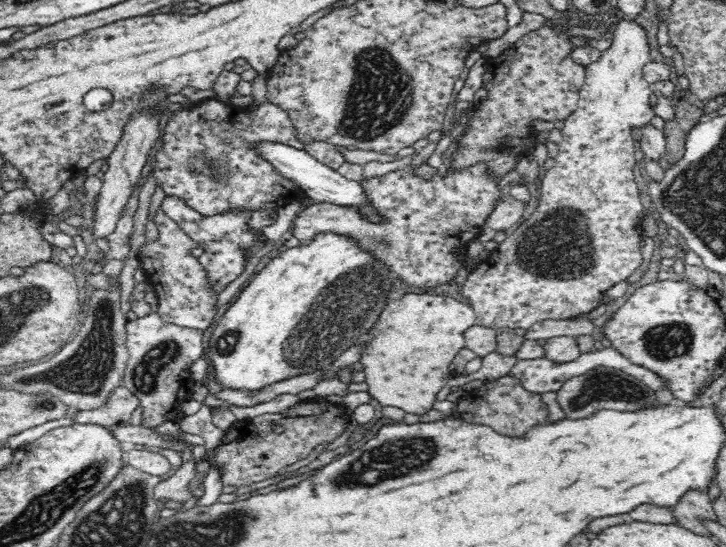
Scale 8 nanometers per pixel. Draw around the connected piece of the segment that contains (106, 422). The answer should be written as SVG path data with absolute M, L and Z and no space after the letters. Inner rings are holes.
M123 384L110 392L108 402L94 410L76 410L75 420L78 424L95 424L112 427L127 424L132 412L140 406L140 399L132 394Z

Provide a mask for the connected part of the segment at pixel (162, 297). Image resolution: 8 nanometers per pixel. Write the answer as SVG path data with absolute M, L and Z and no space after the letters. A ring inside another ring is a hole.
M159 208L154 222L159 237L153 243L146 243L139 253L140 271L151 283L158 297L157 313L166 321L178 326L205 330L212 324L216 314L216 300L220 292L211 290L206 271L200 261L190 255L190 250L197 244Z

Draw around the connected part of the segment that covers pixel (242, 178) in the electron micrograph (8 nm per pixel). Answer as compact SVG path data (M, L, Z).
M208 99L176 112L168 120L163 136L164 146L155 156L153 176L168 196L186 201L188 206L206 217L224 214L228 210L254 212L257 208L273 208L306 197L299 184L280 176L258 151L258 142L284 144L304 150L318 162L337 170L346 161L337 148L326 142L302 143L289 115L268 102L254 110Z

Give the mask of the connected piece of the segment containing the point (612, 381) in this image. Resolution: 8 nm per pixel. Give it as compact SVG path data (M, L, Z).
M597 366L587 370L586 374L573 376L557 390L557 401L568 418L588 418L598 410L642 410L644 406L660 406L656 391L642 380L606 366Z

